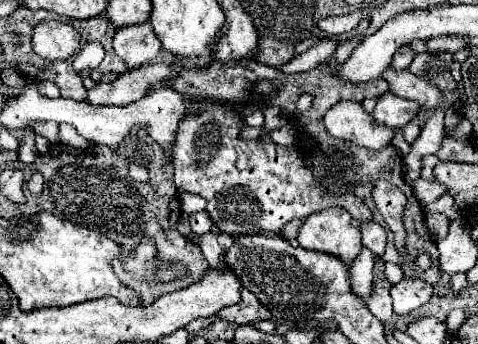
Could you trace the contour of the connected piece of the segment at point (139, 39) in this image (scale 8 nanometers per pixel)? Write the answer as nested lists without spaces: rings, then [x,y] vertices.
[[[141,23],[141,25],[119,27],[113,47],[115,47],[115,53],[125,61],[125,65],[129,69],[135,69],[139,65],[153,63],[153,59],[161,49],[161,43],[153,33],[151,25]]]

